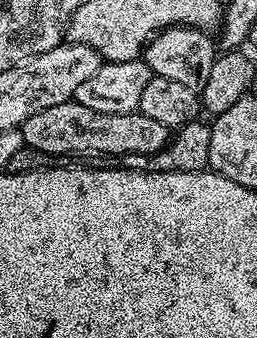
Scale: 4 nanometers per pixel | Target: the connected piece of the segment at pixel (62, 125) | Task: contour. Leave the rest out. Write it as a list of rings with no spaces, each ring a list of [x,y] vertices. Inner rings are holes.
[[[76,102],[52,105],[52,109],[44,109],[44,113],[36,113],[28,117],[20,128],[21,142],[32,149],[40,149],[40,153],[49,155],[151,155],[164,149],[170,141],[171,128],[159,121],[142,115],[140,110],[132,113],[96,113],[96,109],[88,109]]]

